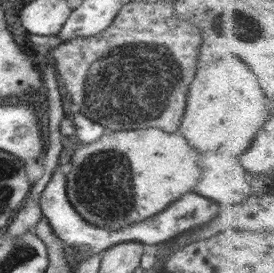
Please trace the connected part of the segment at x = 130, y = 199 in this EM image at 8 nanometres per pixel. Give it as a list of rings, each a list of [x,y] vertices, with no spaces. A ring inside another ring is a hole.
[[[157,126],[143,130],[121,130],[103,134],[92,143],[80,143],[71,156],[71,172],[66,175],[66,195],[73,208],[95,226],[111,230],[125,228],[133,223],[159,214],[181,194],[191,192],[201,178],[197,164],[197,150],[187,144],[181,134],[167,134]]]

